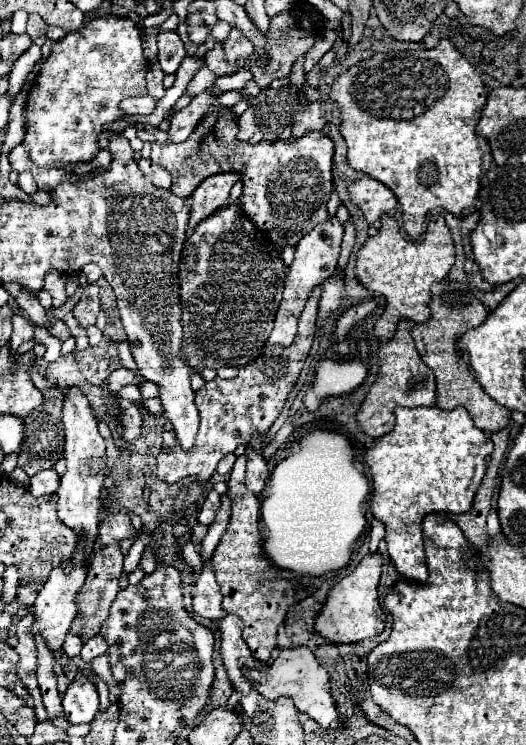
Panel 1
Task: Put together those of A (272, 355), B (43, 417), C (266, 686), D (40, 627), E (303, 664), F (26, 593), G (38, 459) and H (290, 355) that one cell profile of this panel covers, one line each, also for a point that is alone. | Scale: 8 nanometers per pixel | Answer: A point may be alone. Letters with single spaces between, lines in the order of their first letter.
A H
B G
C E
D
F

